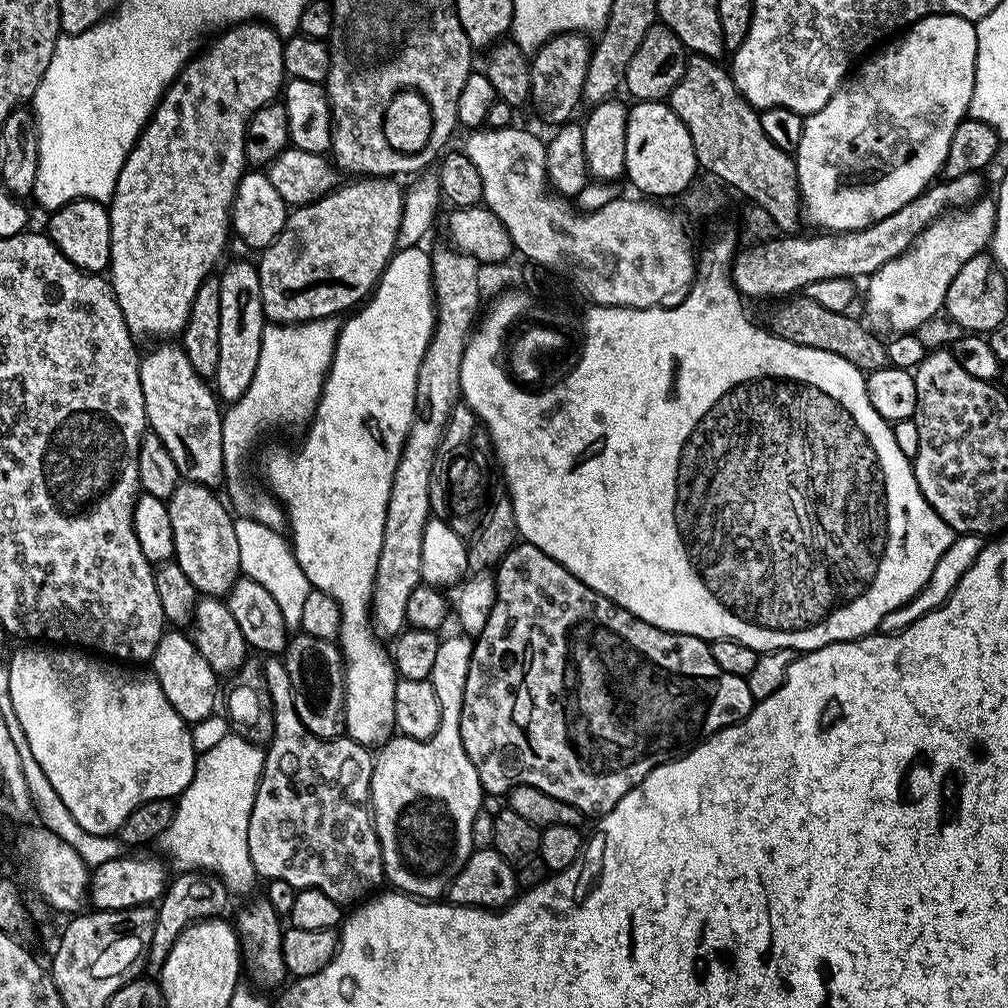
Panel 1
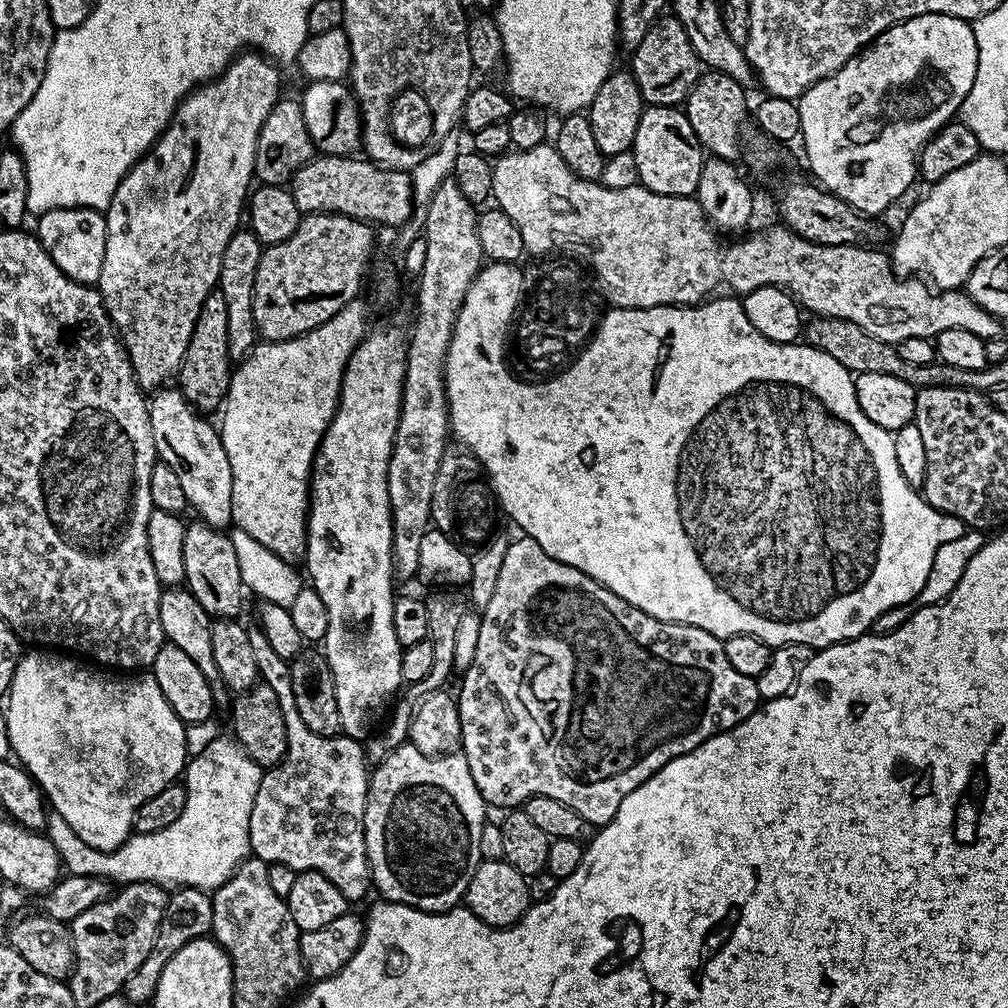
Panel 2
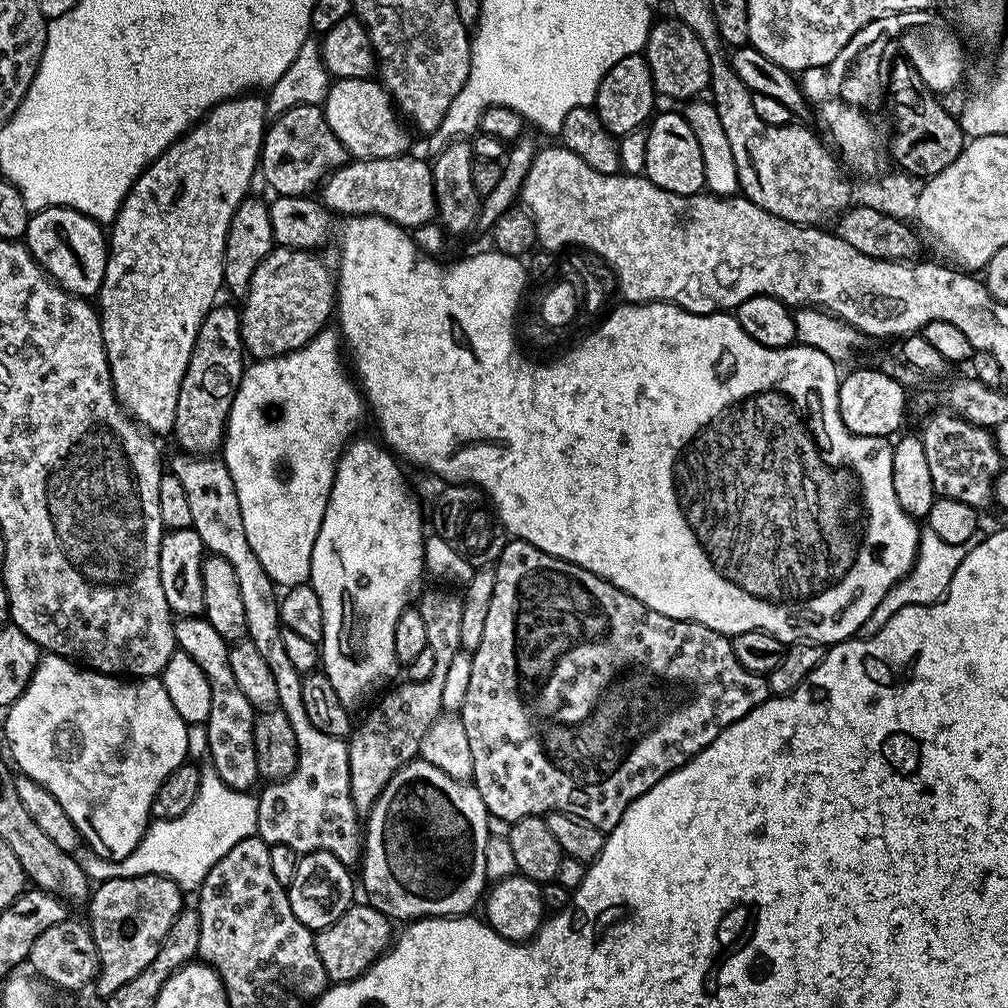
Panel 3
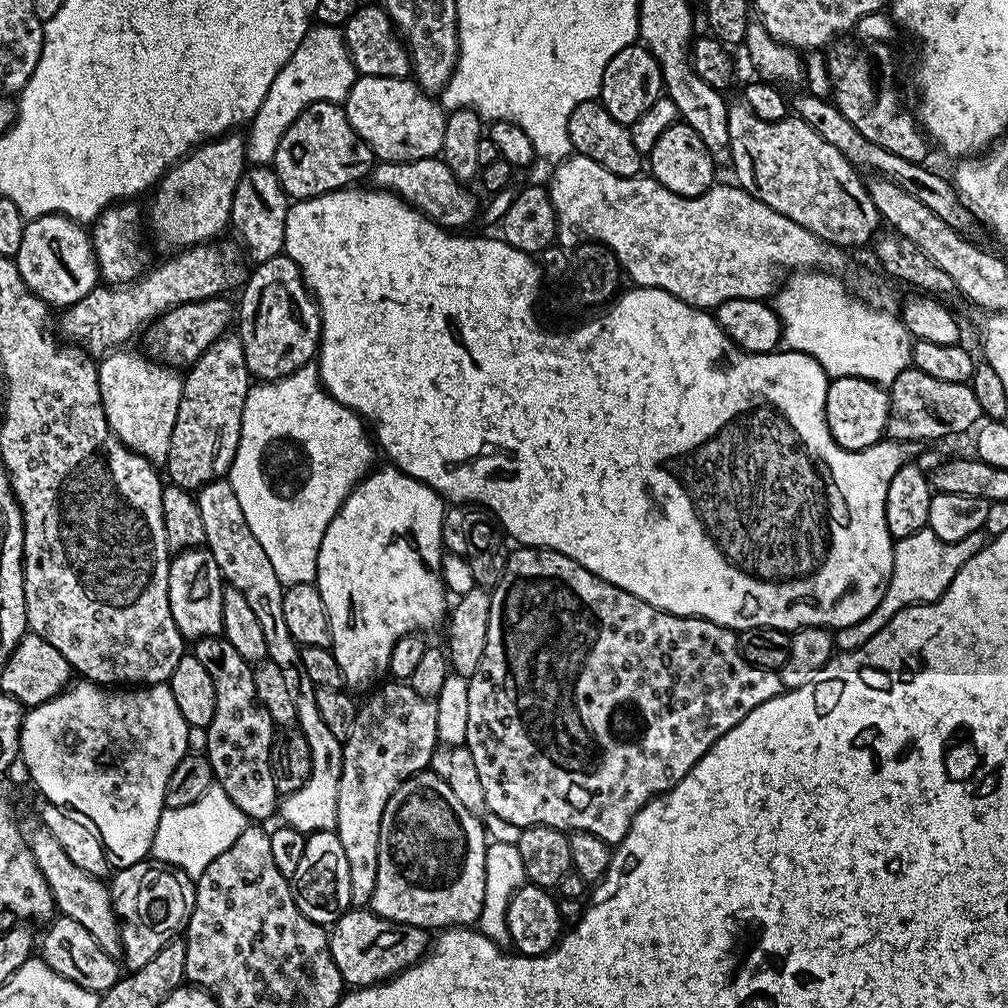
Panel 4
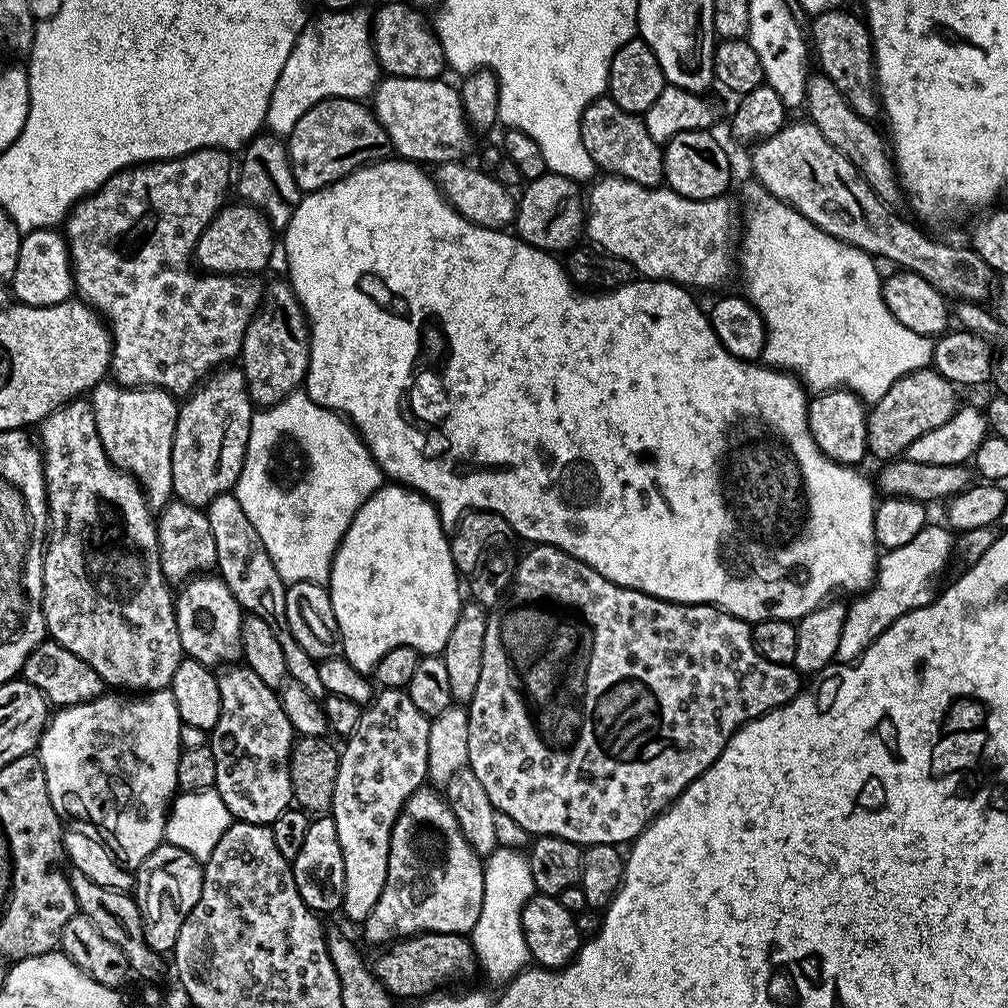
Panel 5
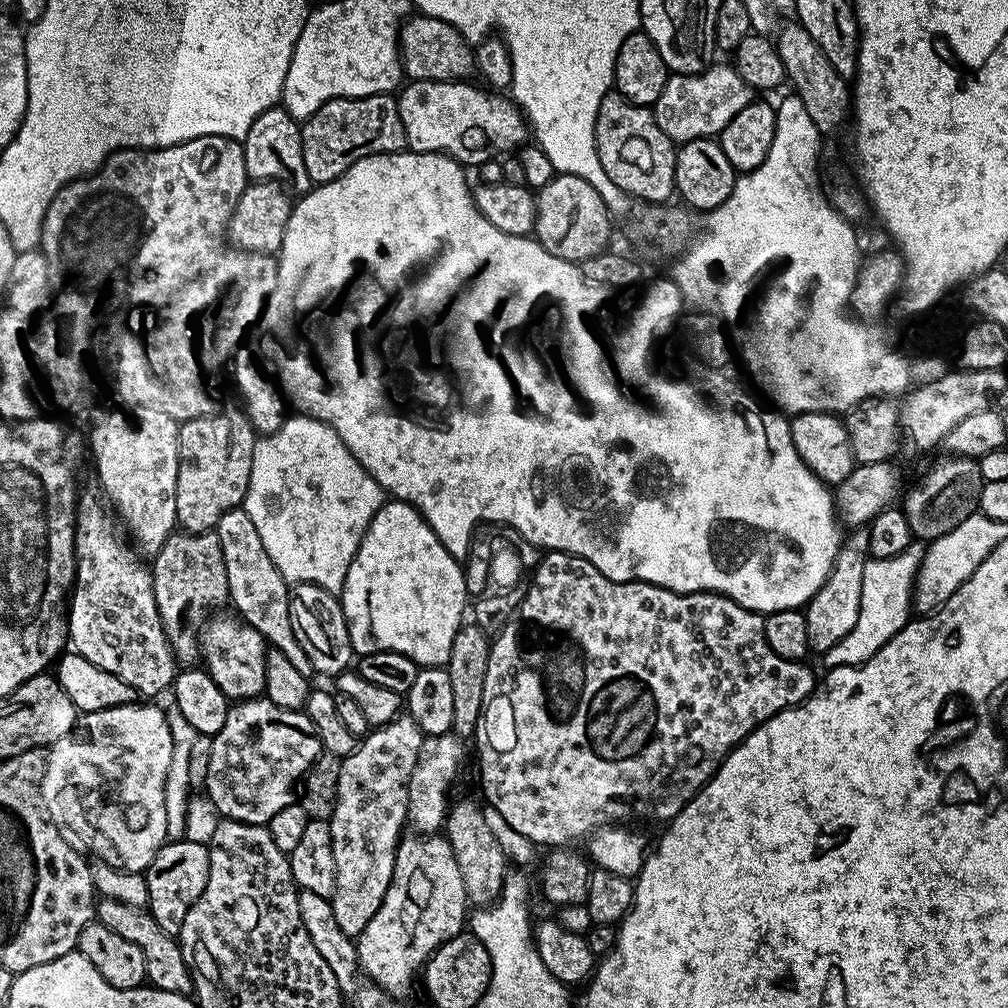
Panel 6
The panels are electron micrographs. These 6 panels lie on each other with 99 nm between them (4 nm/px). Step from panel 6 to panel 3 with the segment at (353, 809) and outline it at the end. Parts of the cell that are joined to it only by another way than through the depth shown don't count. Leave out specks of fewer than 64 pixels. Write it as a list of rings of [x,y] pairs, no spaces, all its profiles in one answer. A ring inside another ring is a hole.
[[[444,586],[432,587],[436,588],[419,593],[421,596],[418,607],[426,622],[426,638],[436,652],[434,674],[430,674],[428,680],[408,680],[404,684],[397,683],[389,687],[363,713],[364,721],[361,724],[359,721],[350,733],[350,794],[354,798],[357,813],[360,814],[366,814],[372,809],[372,803],[378,798],[378,794],[382,794],[386,782],[394,778],[403,764],[419,757],[420,743],[422,738],[426,738],[426,730],[430,730],[430,726],[442,712],[442,686],[446,682],[446,673],[450,671],[450,662],[454,662],[454,654],[461,651],[464,597],[459,591],[449,590]]]

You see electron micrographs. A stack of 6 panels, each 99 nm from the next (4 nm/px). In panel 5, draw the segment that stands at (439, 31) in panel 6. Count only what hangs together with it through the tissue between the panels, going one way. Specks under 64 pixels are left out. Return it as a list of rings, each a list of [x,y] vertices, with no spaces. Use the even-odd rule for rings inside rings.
[[[411,3],[408,4],[384,4],[377,10],[376,16],[374,12],[371,17],[372,49],[380,64],[381,73],[423,80],[443,77],[446,65],[440,39],[429,25],[428,28],[424,25],[424,20],[420,17],[423,15]]]

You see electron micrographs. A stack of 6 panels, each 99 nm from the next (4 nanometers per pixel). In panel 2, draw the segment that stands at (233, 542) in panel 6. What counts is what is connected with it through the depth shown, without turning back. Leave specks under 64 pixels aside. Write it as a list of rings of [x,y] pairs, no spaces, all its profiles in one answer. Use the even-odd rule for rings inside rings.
[[[164,386],[155,393],[156,396],[147,401],[150,430],[156,443],[156,454],[159,463],[170,466],[182,485],[188,499],[188,508],[196,511],[201,521],[212,528],[227,529],[232,524],[232,495],[234,494],[234,478],[230,474],[230,458],[226,458],[226,450],[220,441],[217,425],[212,424],[207,415],[193,408],[192,403],[180,393],[179,387]],[[249,627],[248,633],[250,634],[250,647],[254,650],[254,662],[258,662],[258,670],[260,671],[259,679],[263,683],[268,684],[270,690],[274,690],[274,694],[278,694],[278,706],[282,706],[282,718],[286,718],[286,734],[288,735],[288,749],[284,755],[283,762],[274,765],[273,768],[267,769],[261,775],[258,794],[254,794],[254,810],[250,810],[250,842],[248,843],[251,855],[257,860],[265,860],[268,865],[281,864],[282,866],[290,866],[298,874],[301,872],[317,872],[318,874],[322,874],[326,878],[330,878],[330,882],[334,882],[334,886],[338,886],[340,893],[349,902],[356,902],[356,900],[362,899],[367,894],[368,888],[370,892],[370,889],[373,887],[372,871],[368,865],[366,838],[364,837],[364,811],[366,810],[368,781],[370,779],[370,764],[366,759],[365,745],[361,741],[351,740],[343,734],[334,736],[319,736],[318,734],[314,734],[314,730],[310,730],[310,726],[306,726],[306,722],[302,722],[302,714],[298,714],[298,702],[294,702],[294,686],[290,678],[289,661],[282,659],[271,648],[270,642],[266,640],[266,634],[262,634],[259,627]]]

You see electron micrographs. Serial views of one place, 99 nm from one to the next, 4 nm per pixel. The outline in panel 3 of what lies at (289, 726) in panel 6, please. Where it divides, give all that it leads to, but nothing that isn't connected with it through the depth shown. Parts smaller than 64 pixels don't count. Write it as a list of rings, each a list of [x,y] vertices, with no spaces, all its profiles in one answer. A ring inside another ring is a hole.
[[[203,615],[179,617],[174,623],[174,634],[176,635],[177,649],[190,654],[190,658],[194,658],[194,662],[198,662],[202,674],[206,674],[206,682],[210,682],[210,714],[206,721],[206,727],[211,768],[218,774],[218,778],[222,778],[222,782],[226,782],[226,786],[230,786],[234,790],[246,792],[255,789],[255,784],[258,784],[260,780],[258,758],[254,750],[254,726],[258,712],[242,694],[242,690],[238,690],[238,681],[234,678],[234,670],[230,670],[229,641],[224,640],[222,634],[218,634],[218,630],[214,630],[214,626],[210,626],[210,622]]]

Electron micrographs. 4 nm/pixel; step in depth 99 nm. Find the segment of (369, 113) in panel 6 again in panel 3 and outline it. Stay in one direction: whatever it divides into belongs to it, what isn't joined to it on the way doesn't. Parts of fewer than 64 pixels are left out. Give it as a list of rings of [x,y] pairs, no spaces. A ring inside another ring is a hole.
[[[299,104],[275,117],[267,125],[260,147],[259,175],[273,188],[276,196],[303,196],[311,188],[349,163],[350,157],[324,117],[318,104]]]

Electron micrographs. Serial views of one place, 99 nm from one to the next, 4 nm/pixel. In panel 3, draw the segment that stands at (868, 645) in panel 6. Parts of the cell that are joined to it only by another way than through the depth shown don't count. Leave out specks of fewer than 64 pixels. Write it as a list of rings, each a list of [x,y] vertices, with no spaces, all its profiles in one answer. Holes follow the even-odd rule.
[[[931,526],[921,527],[920,540],[916,544],[916,560],[912,563],[912,569],[897,584],[893,584],[892,589],[882,598],[882,602],[878,602],[874,614],[870,614],[866,622],[862,622],[858,633],[859,639],[869,640],[871,636],[878,634],[878,630],[882,630],[882,626],[886,626],[886,622],[890,622],[890,618],[894,618],[894,614],[898,614],[898,610],[906,606],[934,604],[937,600],[943,600],[954,573],[958,571],[958,566],[962,566],[966,554],[970,554],[974,546],[982,546],[984,537],[985,533],[977,530],[970,534],[966,542],[946,542],[946,538],[942,538]]]

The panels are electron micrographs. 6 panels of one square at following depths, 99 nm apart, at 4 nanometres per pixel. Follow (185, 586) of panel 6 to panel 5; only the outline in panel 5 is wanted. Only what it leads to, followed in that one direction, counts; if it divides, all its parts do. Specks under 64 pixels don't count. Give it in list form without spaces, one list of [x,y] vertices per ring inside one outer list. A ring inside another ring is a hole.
[[[173,498],[168,501],[165,508],[159,509],[155,522],[162,574],[168,579],[169,585],[183,585],[193,576],[199,576],[216,568],[218,542],[214,542],[210,518],[205,509],[195,508]]]

